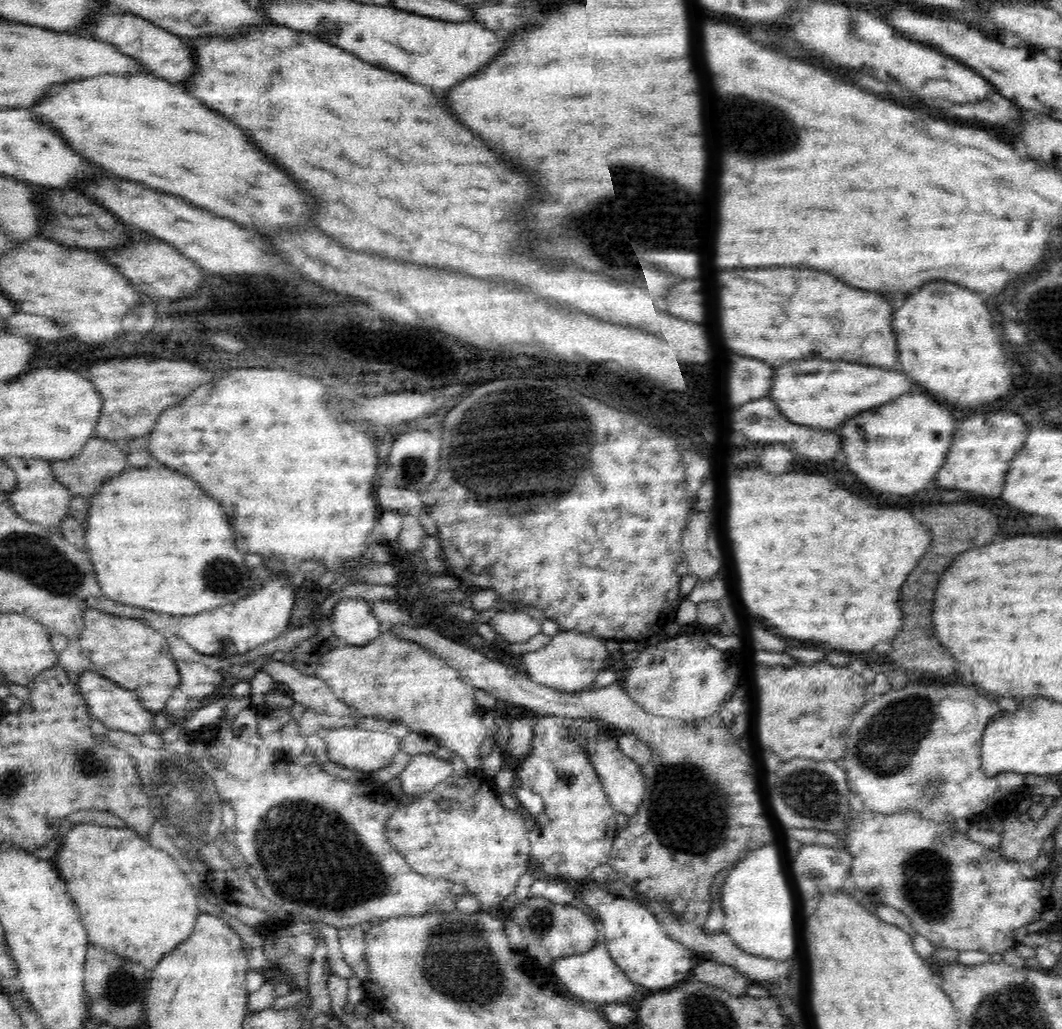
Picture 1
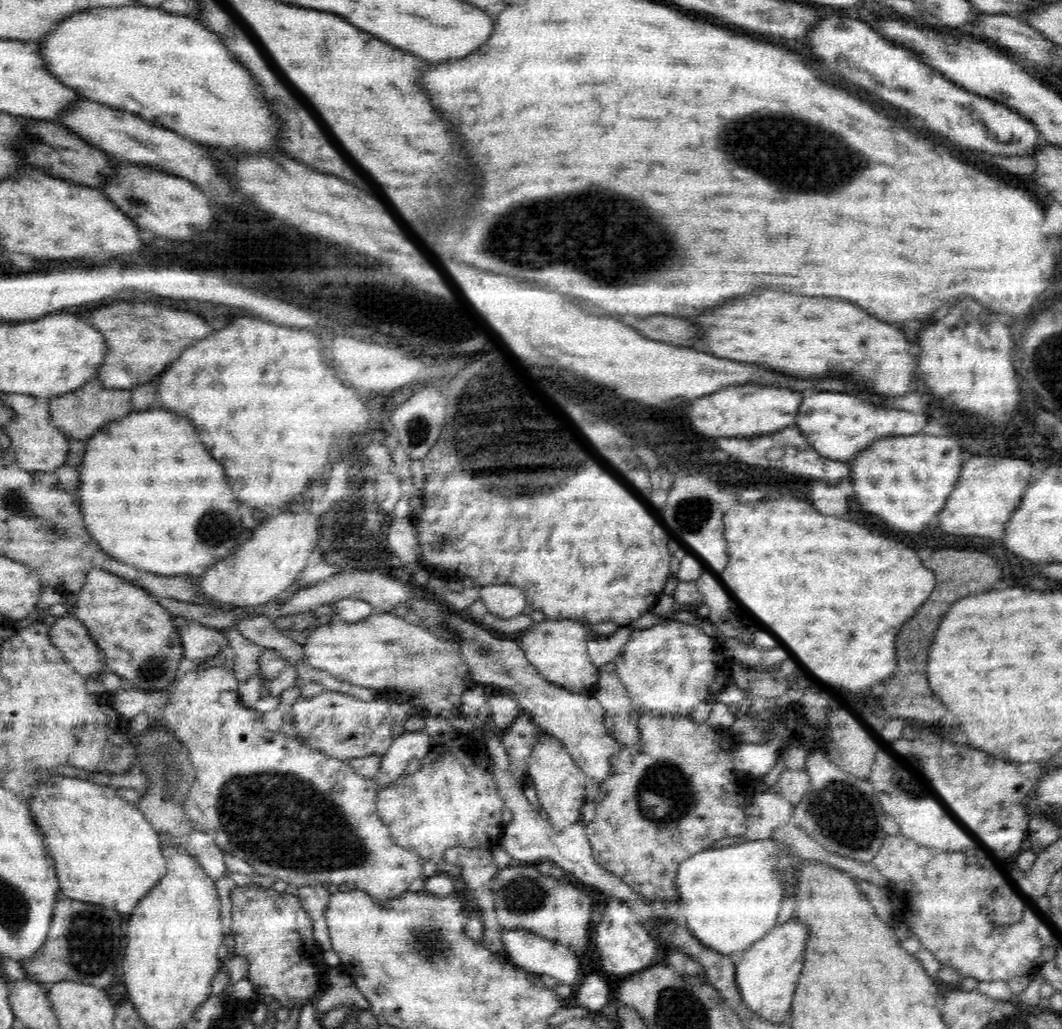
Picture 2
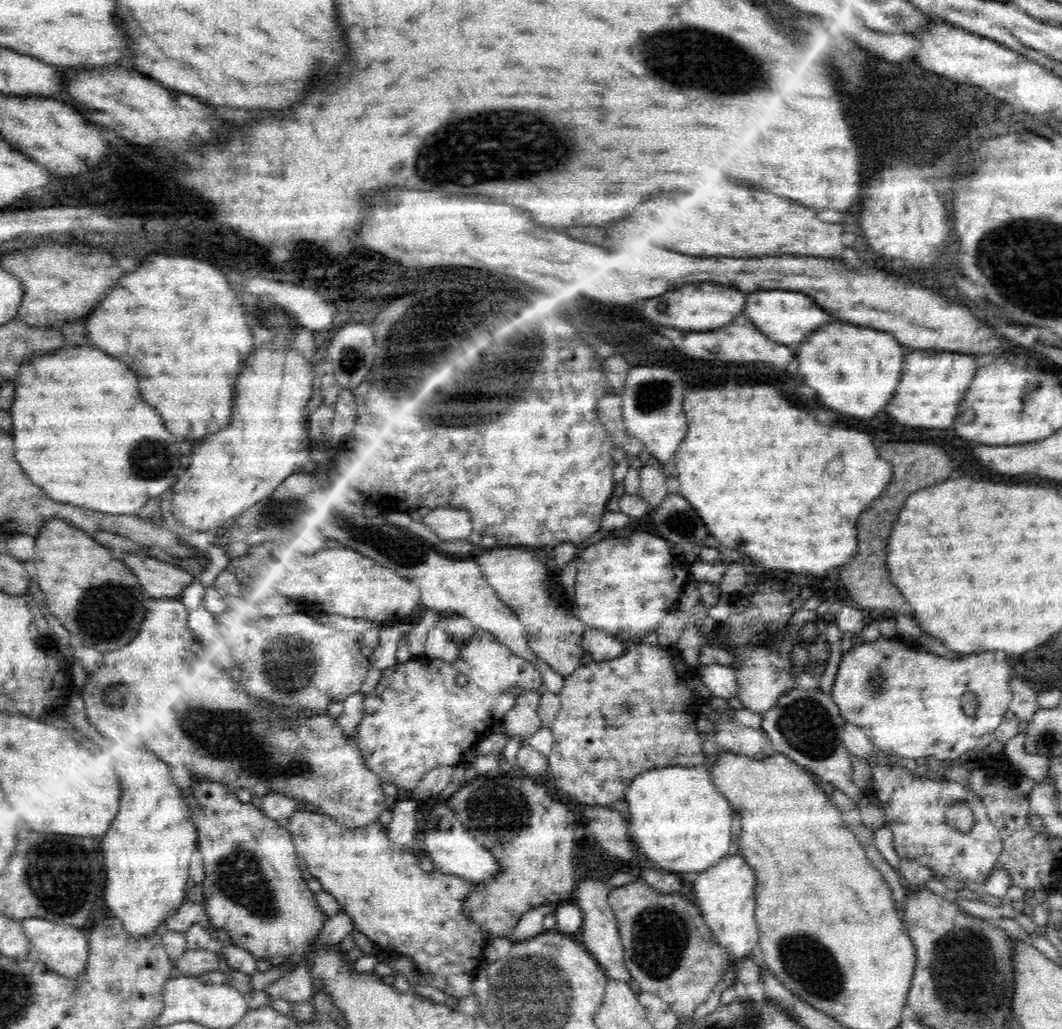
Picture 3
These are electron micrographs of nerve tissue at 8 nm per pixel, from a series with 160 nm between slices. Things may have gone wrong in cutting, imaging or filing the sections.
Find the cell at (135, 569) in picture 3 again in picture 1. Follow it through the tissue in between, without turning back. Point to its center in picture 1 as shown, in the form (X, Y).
(198, 681)

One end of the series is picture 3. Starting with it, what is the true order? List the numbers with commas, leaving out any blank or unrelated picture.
3, 2, 1

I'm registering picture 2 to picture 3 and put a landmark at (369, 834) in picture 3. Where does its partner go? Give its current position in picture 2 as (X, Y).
(399, 908)

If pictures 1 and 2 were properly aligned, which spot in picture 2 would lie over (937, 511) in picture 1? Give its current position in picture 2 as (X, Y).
(952, 561)

